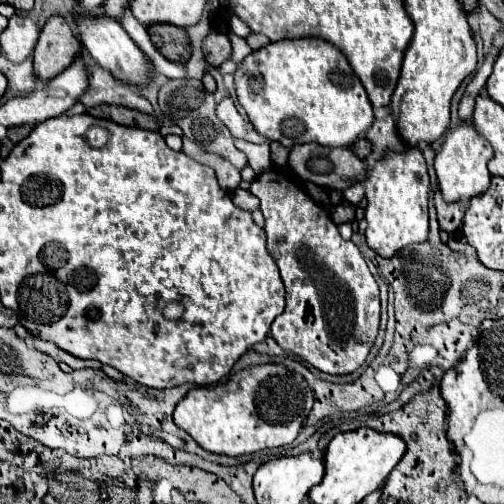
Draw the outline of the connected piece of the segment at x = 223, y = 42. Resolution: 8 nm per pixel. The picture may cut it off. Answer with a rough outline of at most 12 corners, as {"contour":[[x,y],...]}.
{"contour":[[224,33],[204,39],[204,55],[212,67],[220,67],[232,55]]}

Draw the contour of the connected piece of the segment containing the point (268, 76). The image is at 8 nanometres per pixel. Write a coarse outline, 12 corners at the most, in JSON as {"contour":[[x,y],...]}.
{"contour":[[284,39],[234,73],[254,129],[350,147],[372,103],[324,39]]}

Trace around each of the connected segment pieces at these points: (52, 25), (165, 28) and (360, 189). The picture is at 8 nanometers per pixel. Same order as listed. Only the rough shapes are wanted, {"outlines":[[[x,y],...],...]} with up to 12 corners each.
{"outlines":[[[50,17],[36,51],[46,81],[74,63],[82,43],[64,17]],[[152,25],[152,43],[168,61],[190,59],[190,37],[174,25]],[[362,183],[344,189],[348,203],[358,205],[364,197]]]}

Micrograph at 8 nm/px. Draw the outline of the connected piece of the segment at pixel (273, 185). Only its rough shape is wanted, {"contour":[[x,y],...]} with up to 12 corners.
{"contour":[[272,171],[260,199],[286,309],[270,329],[352,373],[380,325],[362,253]]}

